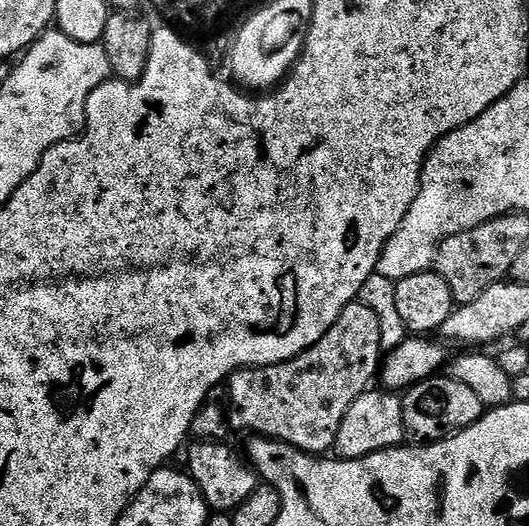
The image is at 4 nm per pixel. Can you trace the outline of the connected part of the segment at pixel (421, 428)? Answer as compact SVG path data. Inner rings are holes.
M437 376L419 382L403 395L402 401L404 429L411 437L413 434L416 437L413 439L420 444L441 442L443 438L450 438L473 426L486 412L482 400L478 400L478 395L473 390L447 376Z

